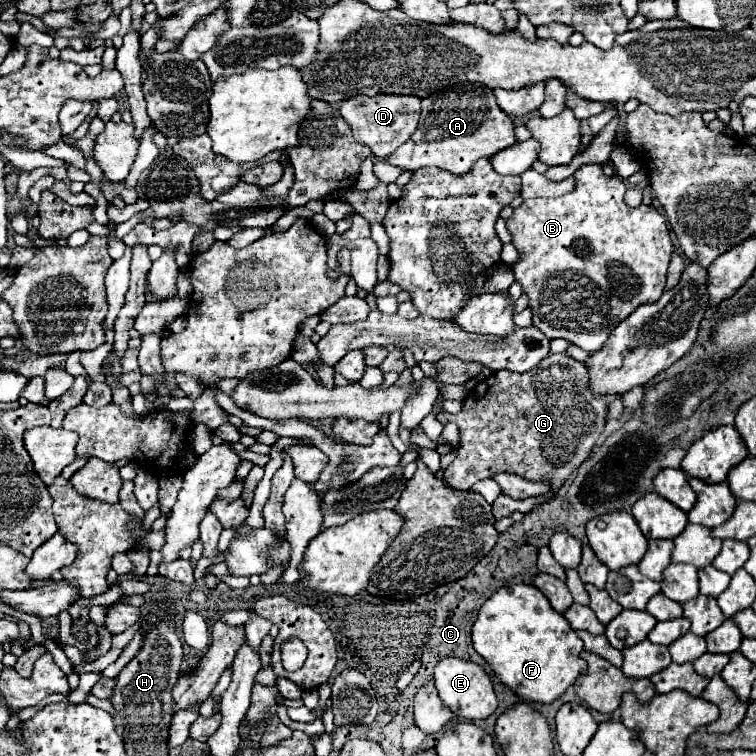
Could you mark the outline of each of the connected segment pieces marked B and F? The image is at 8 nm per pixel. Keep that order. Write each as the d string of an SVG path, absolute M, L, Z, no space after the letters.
M585 164L575 172L575 180L577 180L577 188L561 198L533 198L533 200L525 200L519 208L515 208L513 218L507 222L507 228L513 236L513 244L515 248L521 252L521 260L517 264L513 264L513 272L515 272L515 280L519 280L523 284L523 292L529 296L529 308L533 310L533 326L541 328L541 332L545 332L545 336L549 338L565 338L571 340L575 346L587 350L587 352L597 352L599 348L603 348L603 344L609 340L611 330L625 320L637 306L647 304L647 302L657 302L665 290L665 274L667 274L667 266L669 266L669 258L673 252L673 242L671 242L671 234L669 234L669 226L667 226L667 218L655 208L655 206L637 206L637 208L629 208L623 200L627 186L623 182L623 178L619 176L605 176L601 172L601 166L597 164Z
M527 584L501 588L481 606L473 626L473 646L493 674L525 702L551 704L579 676L587 674L587 662L579 658L583 650L579 636L571 624L553 610L541 590Z

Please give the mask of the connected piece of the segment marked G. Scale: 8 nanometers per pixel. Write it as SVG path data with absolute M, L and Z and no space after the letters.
M569 354L547 356L537 368L517 374L509 370L497 370L489 378L481 380L465 398L459 414L439 412L437 420L441 424L455 422L461 432L461 446L457 448L457 458L445 470L445 480L459 490L469 490L475 482L483 478L493 478L499 472L517 474L531 482L549 482L549 492L541 496L531 496L527 500L513 500L511 496L499 494L493 502L493 516L497 520L511 516L515 510L527 514L539 504L551 500L579 470L579 466L589 458L591 450L599 444L601 434L607 424L607 396L597 394L589 388L589 370L583 362L573 360Z

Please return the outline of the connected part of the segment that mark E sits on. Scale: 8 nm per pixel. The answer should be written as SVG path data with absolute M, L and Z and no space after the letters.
M443 658L435 666L435 688L439 692L441 702L459 718L465 718L469 722L483 720L491 716L497 710L497 698L493 692L493 684L489 674L477 666L475 662L467 662L461 658Z

